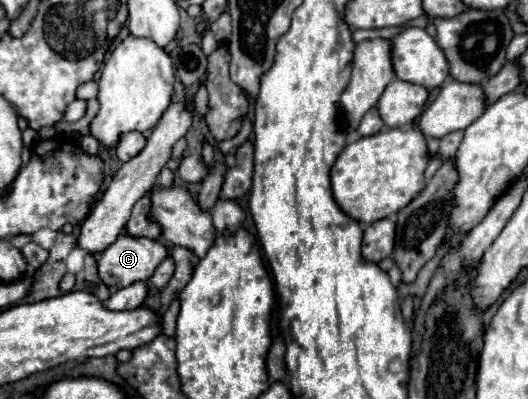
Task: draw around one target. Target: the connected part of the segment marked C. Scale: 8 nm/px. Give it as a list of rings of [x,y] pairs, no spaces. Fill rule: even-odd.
[[[121,234],[99,258],[99,276],[109,288],[125,288],[133,282],[147,282],[155,268],[169,256],[169,250],[165,244],[159,240],[151,240],[145,236],[131,236],[131,234]]]

